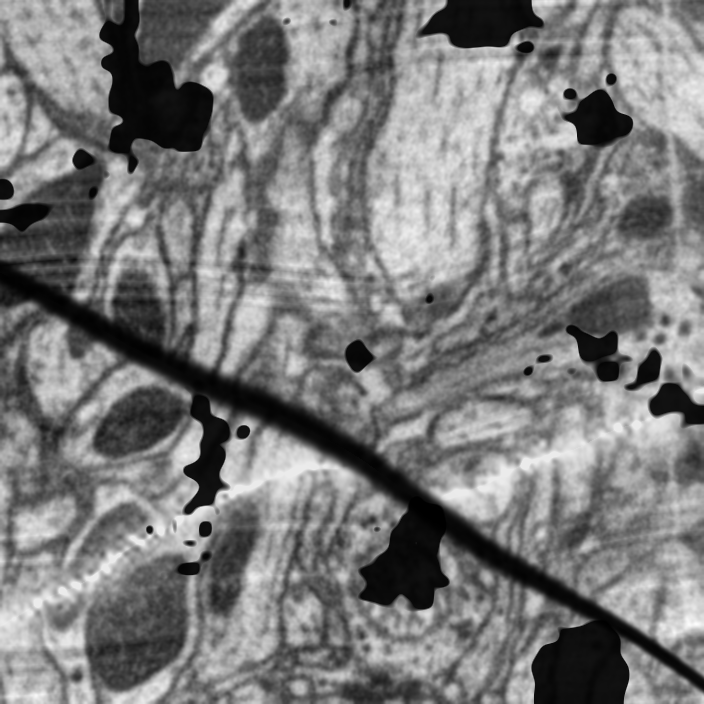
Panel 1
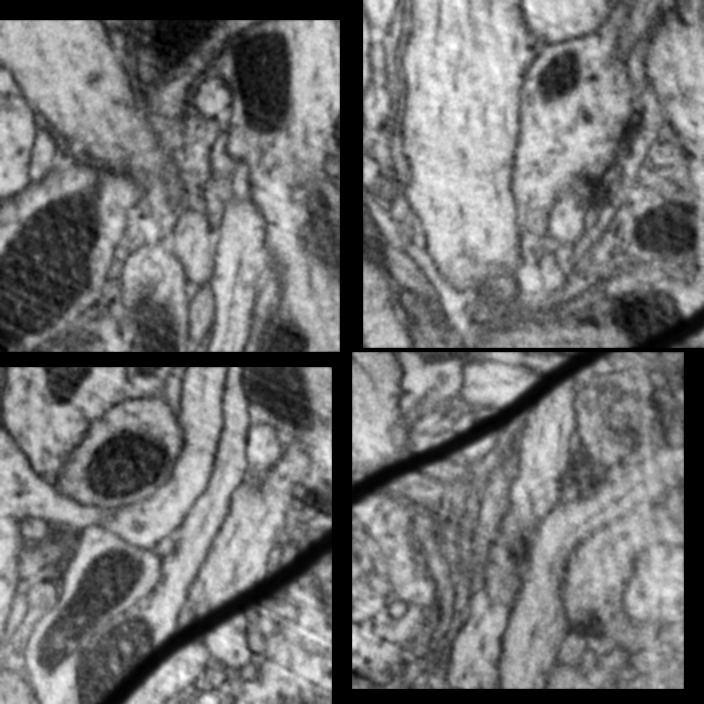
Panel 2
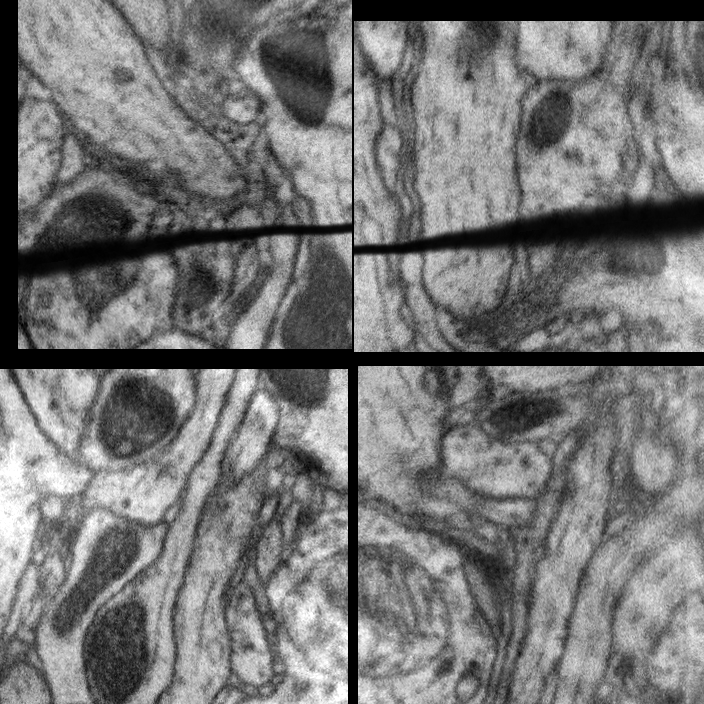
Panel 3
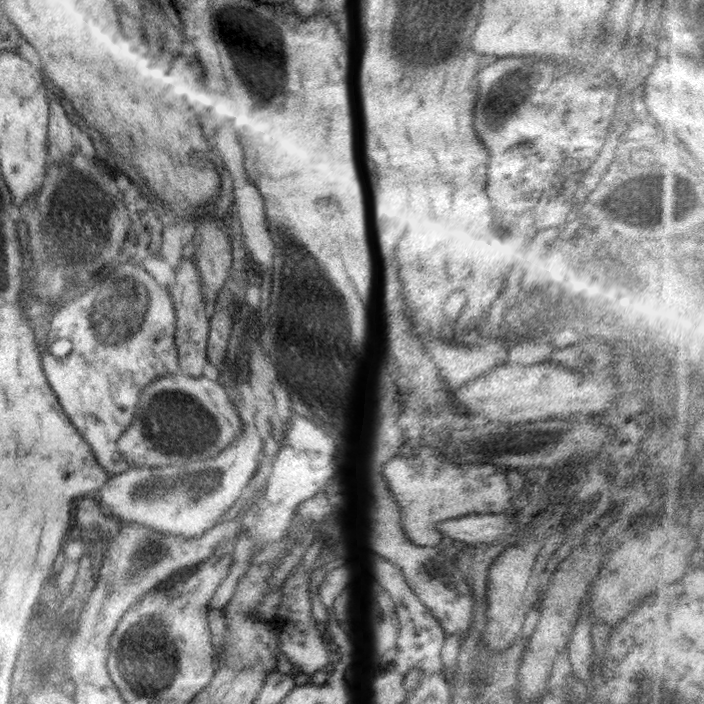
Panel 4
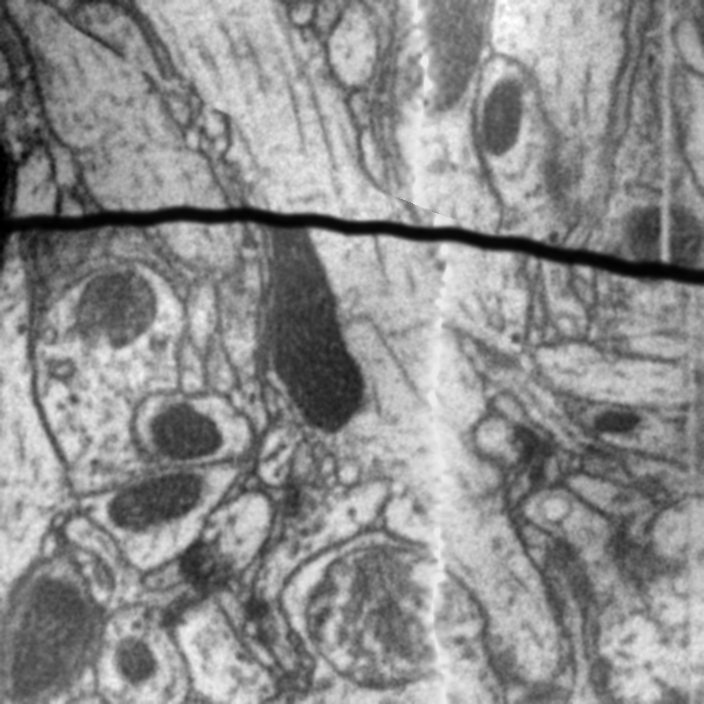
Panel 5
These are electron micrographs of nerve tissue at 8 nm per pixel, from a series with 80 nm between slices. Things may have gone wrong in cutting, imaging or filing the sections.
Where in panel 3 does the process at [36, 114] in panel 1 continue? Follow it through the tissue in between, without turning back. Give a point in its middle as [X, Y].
[72, 166]

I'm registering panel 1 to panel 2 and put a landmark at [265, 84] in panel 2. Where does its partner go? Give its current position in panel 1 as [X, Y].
[261, 69]

